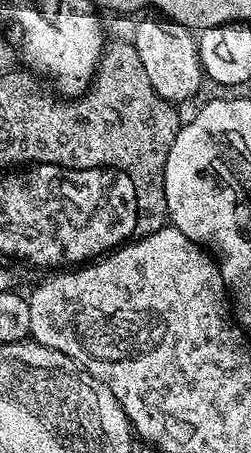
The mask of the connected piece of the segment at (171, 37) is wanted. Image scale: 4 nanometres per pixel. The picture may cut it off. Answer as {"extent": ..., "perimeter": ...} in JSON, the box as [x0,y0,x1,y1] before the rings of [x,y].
{"extent":[130,20,206,104],"perimeter":[[[144,20],[130,36],[135,44],[138,57],[142,60],[142,68],[146,68],[146,76],[150,79],[154,92],[158,92],[162,100],[181,104],[180,102],[194,97],[199,92],[204,78],[206,82],[206,70],[199,55],[197,39],[191,38],[189,31],[173,27],[170,29],[166,26],[167,23],[160,22]]]}

